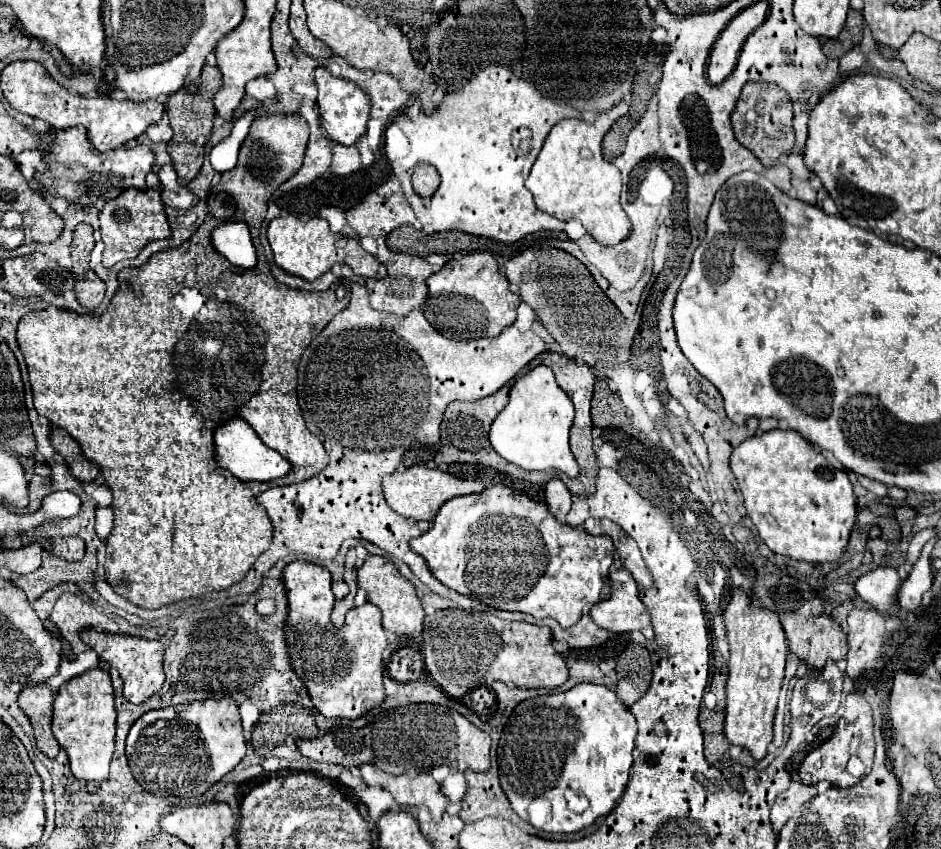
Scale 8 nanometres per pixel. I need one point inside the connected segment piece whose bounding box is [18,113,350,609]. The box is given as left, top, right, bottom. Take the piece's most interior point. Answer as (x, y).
(141, 388)

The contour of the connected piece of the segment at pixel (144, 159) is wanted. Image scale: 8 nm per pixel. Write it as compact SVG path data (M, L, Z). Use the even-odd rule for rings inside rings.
M74 127L74 129L58 129L52 133L56 133L56 141L52 143L50 151L46 153L44 161L48 163L48 171L38 175L36 179L42 183L44 191L52 193L54 197L64 197L70 203L74 203L76 207L88 207L88 205L96 205L96 203L104 203L108 199L116 199L116 195L120 195L124 189L134 187L134 189L146 189L146 175L152 171L154 167L154 153L150 147L144 145L136 145L136 147L120 147L114 149L110 153L100 153L92 147L92 143L88 141L88 133L84 131L84 127Z

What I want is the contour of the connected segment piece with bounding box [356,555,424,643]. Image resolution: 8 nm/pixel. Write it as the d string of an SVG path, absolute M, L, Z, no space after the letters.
M370 555L356 573L358 573L358 585L368 593L368 601L382 611L384 629L394 633L396 637L406 637L406 639L414 639L416 643L422 643L424 611L420 599L416 595L416 587L406 577L400 575L396 565L386 557Z

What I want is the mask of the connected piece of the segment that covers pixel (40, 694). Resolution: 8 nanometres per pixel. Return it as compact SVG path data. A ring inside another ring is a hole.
M48 685L24 687L18 697L18 703L22 703L22 711L28 717L52 715L52 701L54 701L54 691Z

